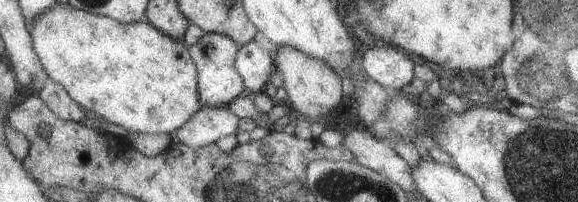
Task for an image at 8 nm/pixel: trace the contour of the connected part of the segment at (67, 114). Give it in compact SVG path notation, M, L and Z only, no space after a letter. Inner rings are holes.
M49 78L40 92L41 99L66 121L82 122L92 113L88 113L68 94L68 91L56 81Z

